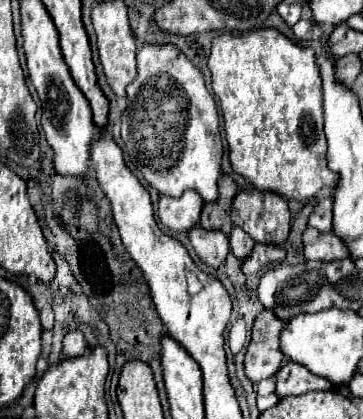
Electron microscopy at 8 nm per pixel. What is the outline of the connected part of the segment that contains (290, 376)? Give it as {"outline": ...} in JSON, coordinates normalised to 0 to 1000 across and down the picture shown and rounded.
{"outline":[[[788,864],[760,893],[760,940],[771,950],[826,945],[843,936],[904,931],[904,926],[915,926],[915,916],[904,907],[843,888],[843,878],[832,878],[832,869]]]}

